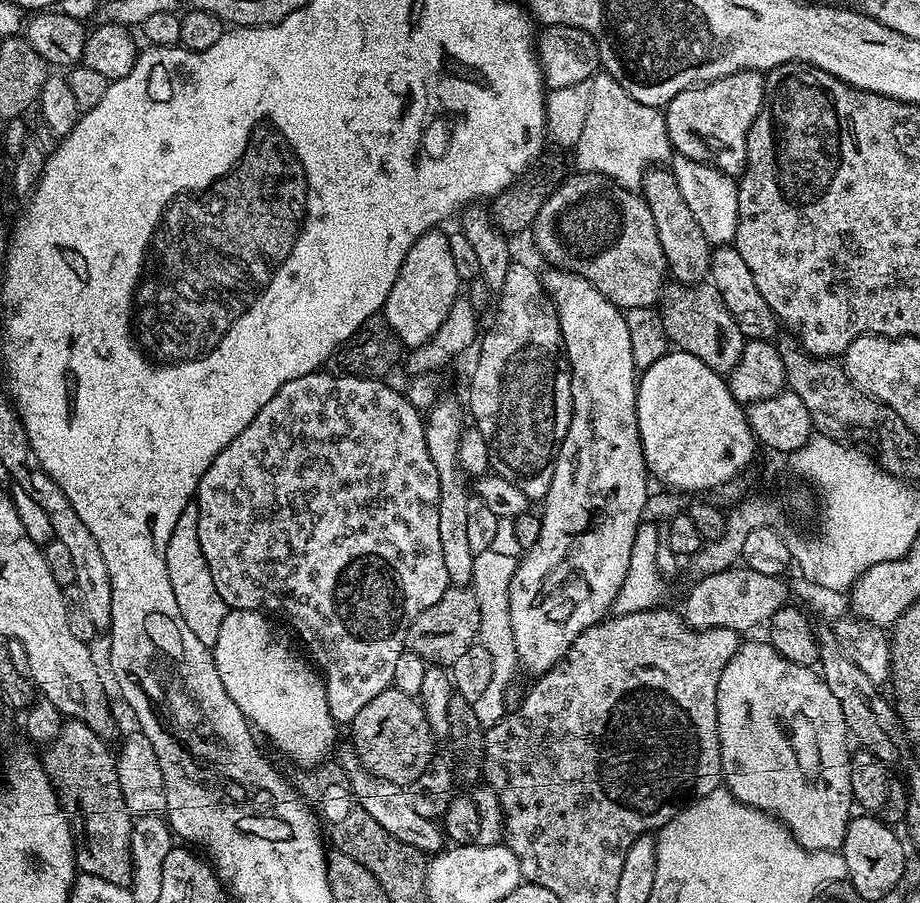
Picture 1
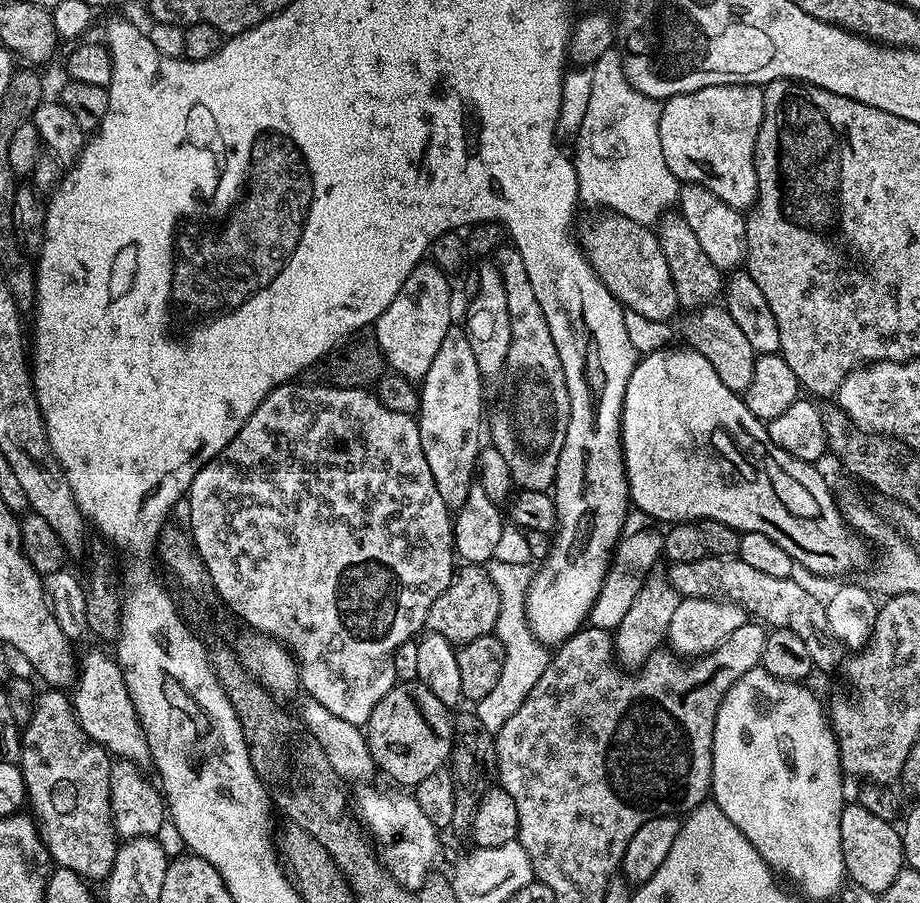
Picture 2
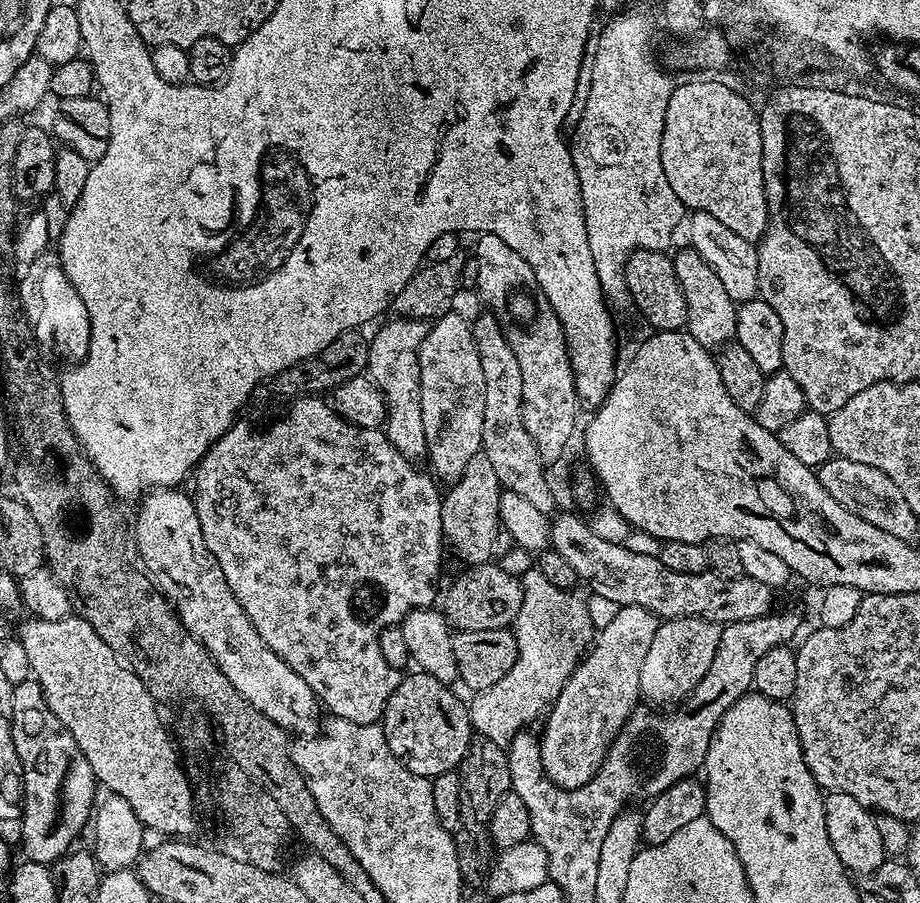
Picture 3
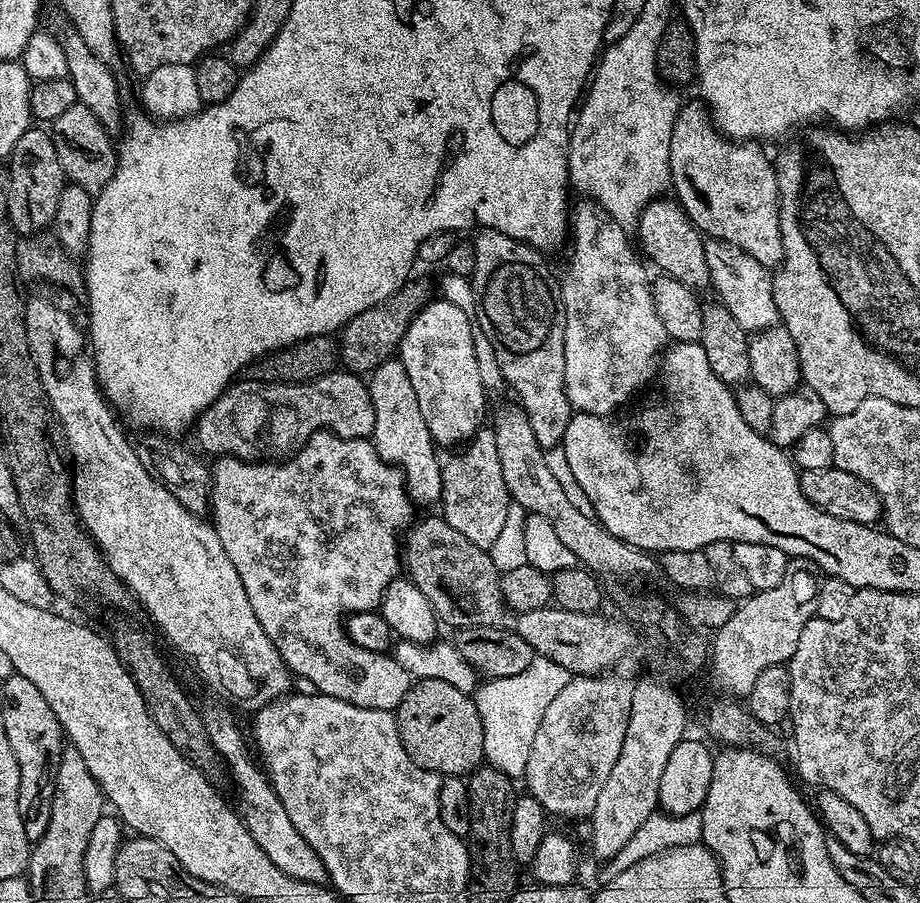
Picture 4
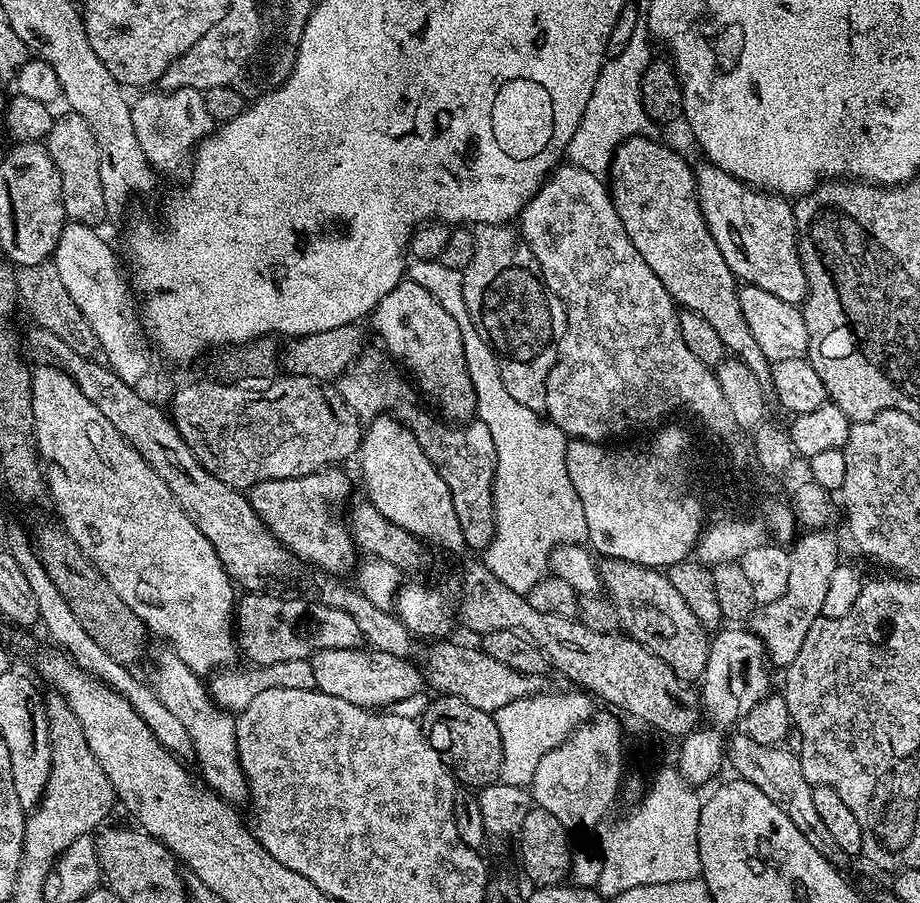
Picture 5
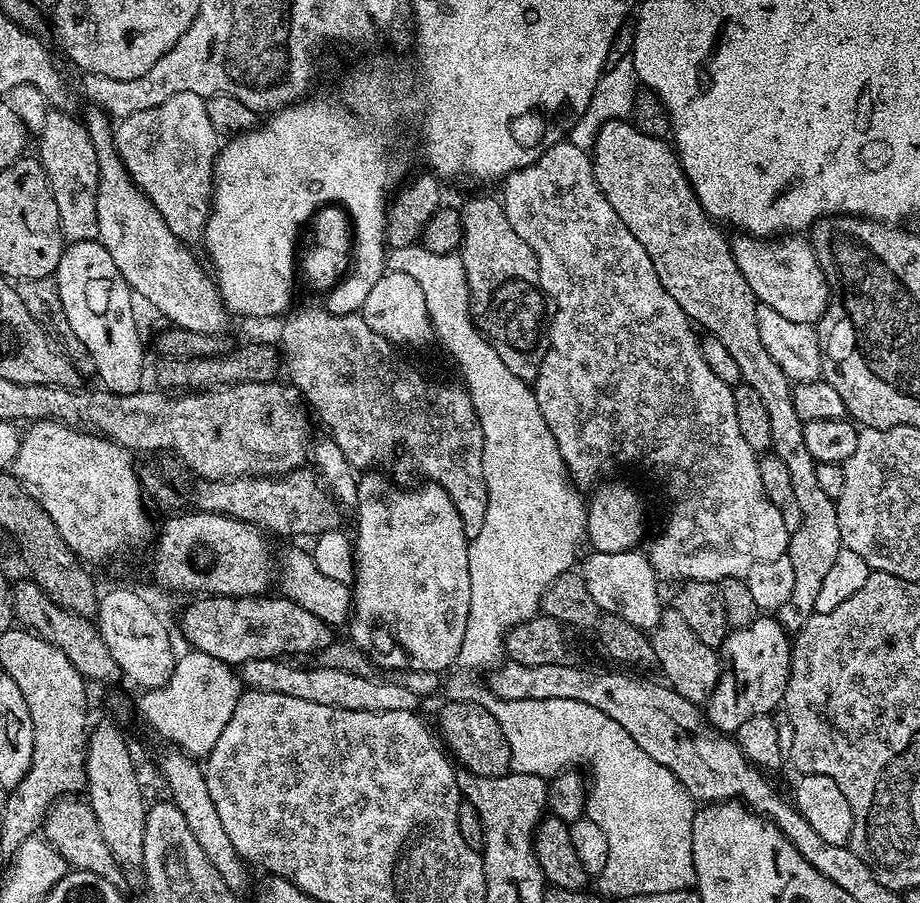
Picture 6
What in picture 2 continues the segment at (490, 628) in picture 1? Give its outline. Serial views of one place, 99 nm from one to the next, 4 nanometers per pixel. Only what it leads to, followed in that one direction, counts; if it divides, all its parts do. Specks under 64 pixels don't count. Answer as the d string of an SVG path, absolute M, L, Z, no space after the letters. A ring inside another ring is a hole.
M496 558L487 565L486 571L490 582L498 590L498 622L496 623L494 634L498 642L506 650L506 666L502 666L502 678L494 685L494 690L486 694L486 698L475 701L474 711L478 722L486 726L486 730L495 734L510 719L510 714L526 702L526 694L534 690L534 682L542 678L542 670L546 670L550 659L549 645L543 644L534 638L534 634L528 625L526 618L526 594L532 581L533 565L519 564L516 560L500 560Z

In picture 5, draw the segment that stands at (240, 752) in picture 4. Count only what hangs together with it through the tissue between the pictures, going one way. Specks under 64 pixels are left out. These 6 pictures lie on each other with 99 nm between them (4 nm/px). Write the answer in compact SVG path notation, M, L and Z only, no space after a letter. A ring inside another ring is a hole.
M175 654L167 655L161 658L156 673L150 679L150 688L162 706L166 706L182 726L186 726L192 743L192 756L200 767L203 783L216 795L229 802L237 802L247 795L248 786L244 771L240 769L240 759L236 757L236 716L215 703L197 673L191 672Z

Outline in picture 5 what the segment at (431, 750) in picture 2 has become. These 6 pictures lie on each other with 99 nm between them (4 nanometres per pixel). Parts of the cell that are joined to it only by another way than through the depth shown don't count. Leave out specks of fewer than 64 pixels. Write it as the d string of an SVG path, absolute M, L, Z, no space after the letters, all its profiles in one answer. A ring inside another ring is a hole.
M441 695L436 699L440 700L428 708L428 716L432 719L426 724L430 746L438 750L445 766L461 785L479 790L485 784L497 783L502 770L502 738L498 734L495 715L478 710L478 706L470 706L470 702L462 702L462 698Z

